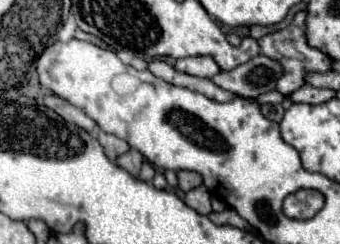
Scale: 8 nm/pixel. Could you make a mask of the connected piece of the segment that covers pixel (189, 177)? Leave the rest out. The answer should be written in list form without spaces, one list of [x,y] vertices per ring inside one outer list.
[[[178,171],[178,181],[180,181],[180,189],[184,193],[202,185],[202,177],[194,171]]]

